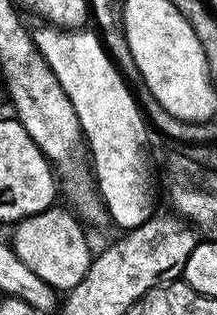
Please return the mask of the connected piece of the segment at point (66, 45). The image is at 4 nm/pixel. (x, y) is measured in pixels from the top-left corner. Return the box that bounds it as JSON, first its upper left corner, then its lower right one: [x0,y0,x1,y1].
[34,24,154,232]

